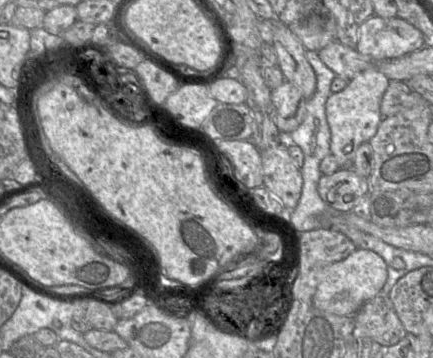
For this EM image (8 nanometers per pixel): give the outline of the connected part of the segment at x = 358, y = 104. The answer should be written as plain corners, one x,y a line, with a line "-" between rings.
374,68
356,74
347,86
328,97
325,105
326,118
330,128
330,152
341,168
352,168
357,148
374,137
383,119
380,103
390,80

